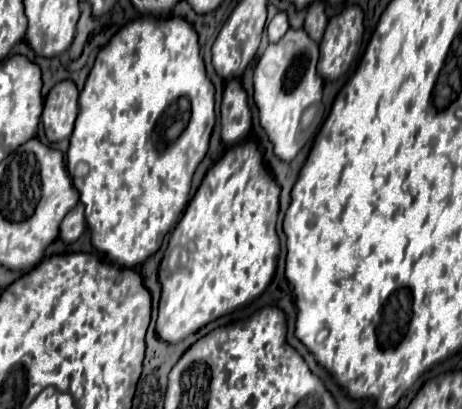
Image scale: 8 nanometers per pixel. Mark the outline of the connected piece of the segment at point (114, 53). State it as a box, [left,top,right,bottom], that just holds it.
[66,16,216,268]

